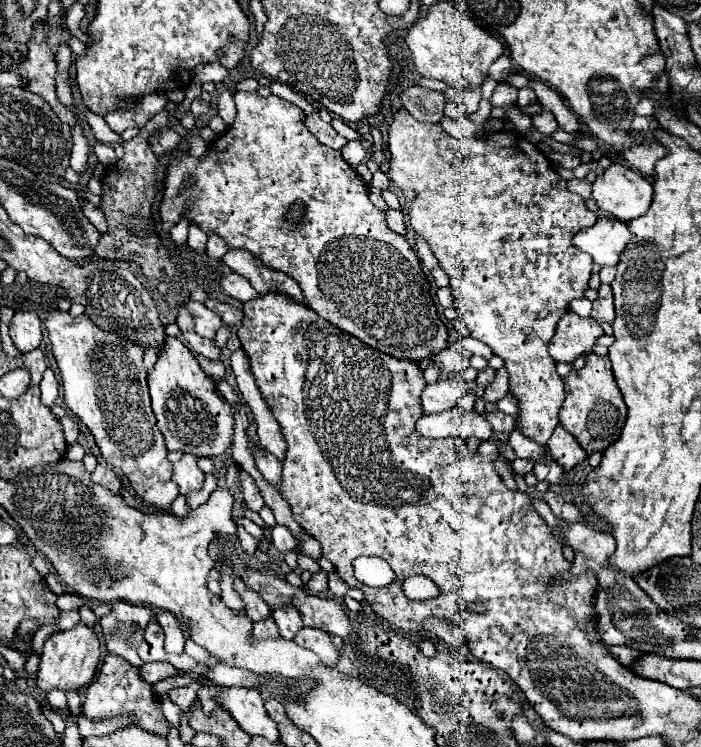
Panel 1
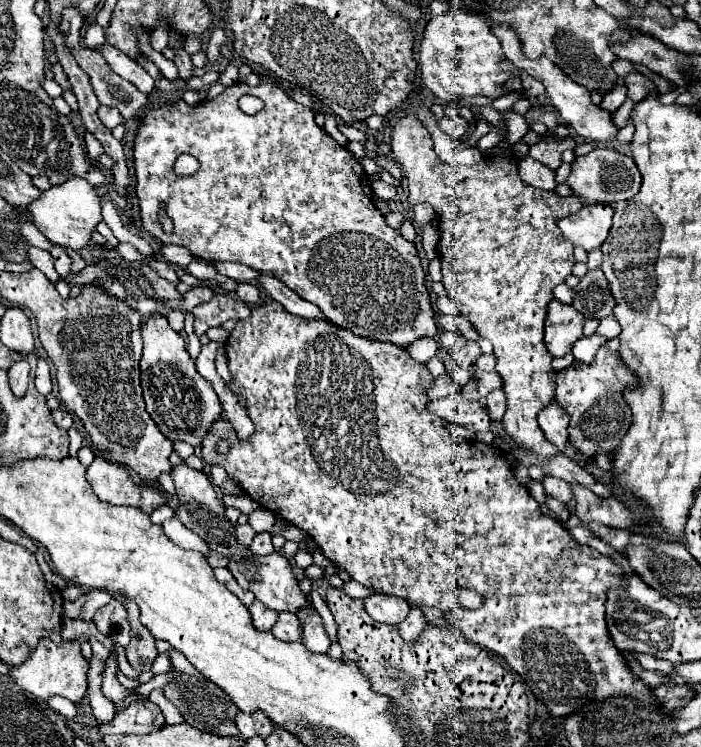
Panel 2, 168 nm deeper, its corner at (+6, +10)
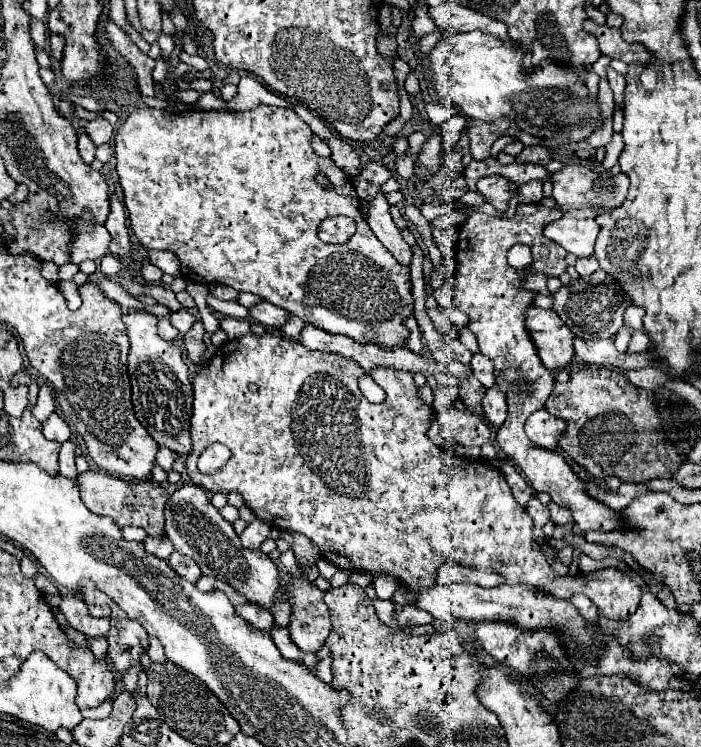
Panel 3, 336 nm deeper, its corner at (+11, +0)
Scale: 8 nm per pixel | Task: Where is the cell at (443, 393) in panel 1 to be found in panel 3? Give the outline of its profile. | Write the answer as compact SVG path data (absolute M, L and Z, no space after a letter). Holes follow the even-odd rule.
M437 385L433 389L433 409L435 411L443 411L447 407L451 407L459 397L459 389L457 387L445 387L445 385Z

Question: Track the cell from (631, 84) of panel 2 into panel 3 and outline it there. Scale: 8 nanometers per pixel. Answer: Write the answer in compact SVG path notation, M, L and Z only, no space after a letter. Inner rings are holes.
M609 67L607 79L609 79L609 85L611 85L613 93L615 93L615 105L623 107L623 91L625 91L625 85L627 85L627 83L625 83L625 77L619 75L619 73L615 73L615 71Z

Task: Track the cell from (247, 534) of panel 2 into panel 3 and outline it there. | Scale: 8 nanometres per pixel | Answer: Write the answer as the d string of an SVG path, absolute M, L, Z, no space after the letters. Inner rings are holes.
M255 519L255 521L249 523L247 529L239 535L239 539L241 539L241 543L243 543L247 549L255 551L255 549L261 547L261 543L263 543L265 539L269 539L269 531L271 531L271 525L269 525L269 523L265 523L265 521L261 521L261 519Z

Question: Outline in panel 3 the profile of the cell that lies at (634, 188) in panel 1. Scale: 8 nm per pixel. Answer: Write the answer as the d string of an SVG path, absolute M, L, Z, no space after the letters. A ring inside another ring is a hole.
M565 165L561 171L557 171L553 177L553 199L561 207L591 207L597 211L611 211L619 207L629 191L629 177L625 173L613 175L611 171L589 171L581 165Z

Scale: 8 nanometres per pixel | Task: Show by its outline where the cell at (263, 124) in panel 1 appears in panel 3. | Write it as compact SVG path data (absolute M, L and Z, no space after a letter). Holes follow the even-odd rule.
M259 105L251 111L185 111L185 113L165 113L161 109L151 109L143 107L133 111L125 123L117 129L115 135L115 157L117 157L117 173L119 173L119 183L123 187L125 195L125 205L131 213L131 229L135 237L143 243L145 249L169 249L173 251L179 261L181 261L181 275L187 281L195 283L223 283L233 287L235 291L249 291L259 295L261 299L301 317L307 323L313 323L319 329L325 329L327 333L341 333L351 337L357 343L375 343L381 349L393 349L397 345L403 347L403 343L409 337L409 329L405 327L405 319L413 315L413 287L409 281L409 269L391 255L381 243L377 243L377 237L373 231L369 231L369 225L365 223L359 205L361 199L357 197L357 191L353 187L353 179L335 165L333 159L329 157L319 157L309 143L309 125L297 117L295 111L285 109L285 107L271 107L271 105ZM317 175L325 175L329 181L329 187L323 187L317 183ZM335 215L347 215L353 217L357 223L357 231L353 237L343 243L343 245L329 245L319 241L317 237L317 227L323 219L335 217ZM301 285L303 299L295 301L295 289Z

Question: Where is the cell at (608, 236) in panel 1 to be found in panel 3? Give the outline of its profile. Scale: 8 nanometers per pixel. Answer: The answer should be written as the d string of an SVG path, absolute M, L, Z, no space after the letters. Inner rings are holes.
M571 209L567 215L545 227L545 237L559 243L565 251L575 253L577 257L591 257L595 239L601 231L595 217L597 213L593 209Z

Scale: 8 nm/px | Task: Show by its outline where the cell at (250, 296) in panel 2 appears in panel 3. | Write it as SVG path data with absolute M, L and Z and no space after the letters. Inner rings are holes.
M261 301L261 303L253 305L249 309L249 313L251 313L251 319L255 319L257 323L261 323L265 327L273 327L273 329L279 329L287 319L287 311L275 307L269 301Z

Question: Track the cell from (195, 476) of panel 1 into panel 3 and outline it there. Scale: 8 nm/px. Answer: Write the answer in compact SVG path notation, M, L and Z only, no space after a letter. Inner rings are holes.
M193 483L181 485L165 505L165 535L171 539L175 549L191 559L195 559L203 571L203 575L221 579L229 583L235 591L239 591L249 603L257 603L265 609L271 609L277 601L279 593L279 569L277 565L259 549L247 551L233 525L225 521L219 511L211 505L207 491Z

